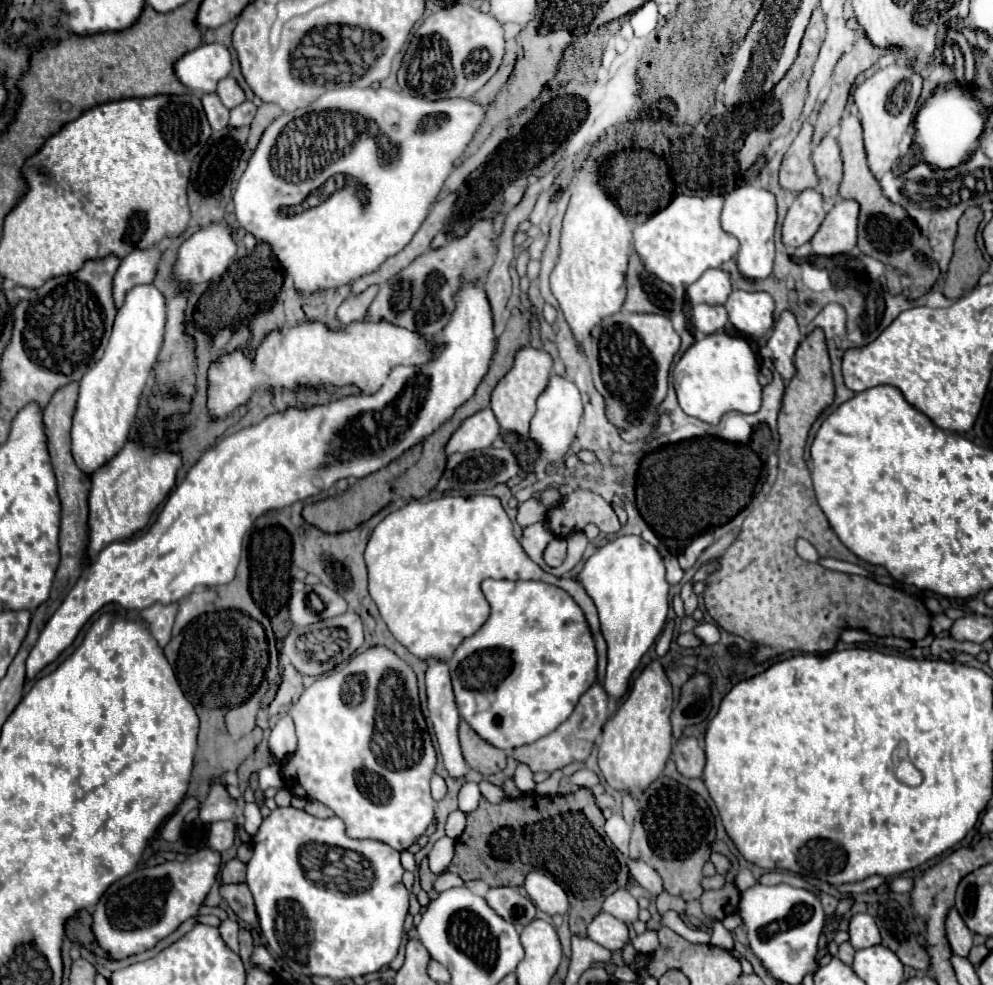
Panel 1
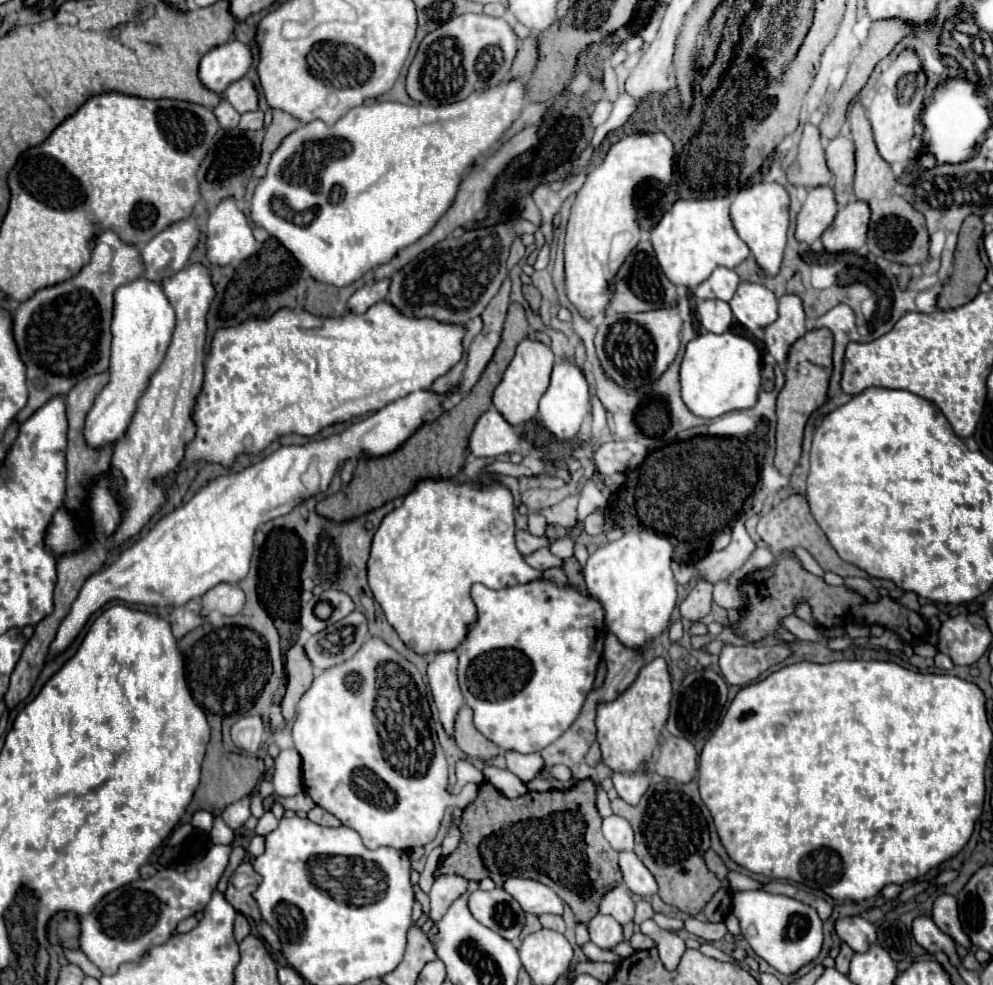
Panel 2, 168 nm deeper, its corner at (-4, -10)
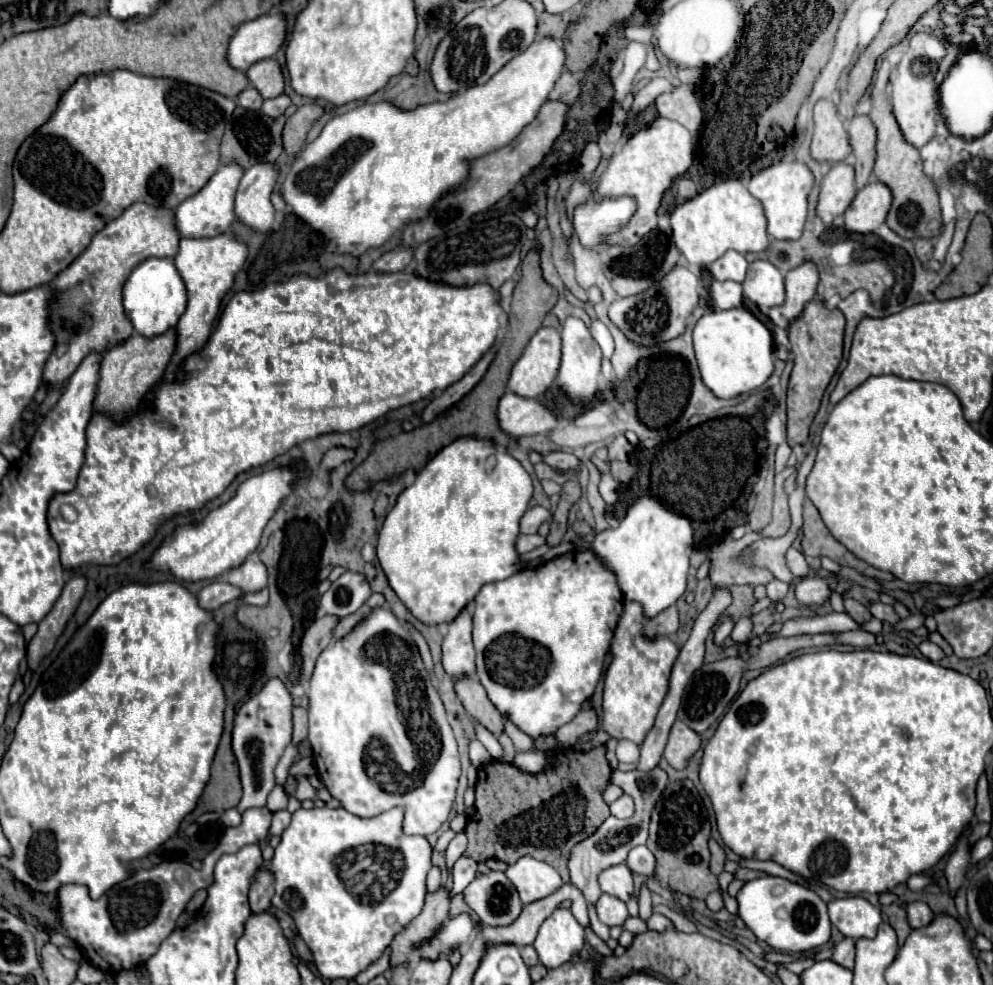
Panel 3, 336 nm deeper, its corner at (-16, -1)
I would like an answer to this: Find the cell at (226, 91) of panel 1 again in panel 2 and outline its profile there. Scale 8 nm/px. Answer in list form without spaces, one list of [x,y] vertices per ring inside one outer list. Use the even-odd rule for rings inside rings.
[[[244,76],[236,82],[232,82],[226,92],[224,98],[240,112],[248,112],[248,110],[258,110],[258,90],[254,88],[254,84]]]

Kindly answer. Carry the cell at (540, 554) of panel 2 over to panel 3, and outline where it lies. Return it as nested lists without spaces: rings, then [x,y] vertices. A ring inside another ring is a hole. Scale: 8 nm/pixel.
[[[520,535],[516,541],[516,549],[518,549],[518,553],[528,553],[544,543],[546,543],[546,539],[540,535]]]

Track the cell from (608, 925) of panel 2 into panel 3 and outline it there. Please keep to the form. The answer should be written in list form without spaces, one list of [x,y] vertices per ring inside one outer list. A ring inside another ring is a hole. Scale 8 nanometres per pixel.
[[[602,895],[596,903],[596,911],[598,911],[598,917],[602,923],[606,923],[608,927],[614,927],[614,925],[624,925],[624,921],[628,919],[628,909],[626,909],[626,903],[612,897],[612,895]]]

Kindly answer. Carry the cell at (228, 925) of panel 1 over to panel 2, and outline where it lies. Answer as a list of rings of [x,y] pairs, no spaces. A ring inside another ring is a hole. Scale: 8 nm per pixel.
[[[236,914],[236,924],[234,924],[234,934],[236,934],[236,940],[242,942],[248,934],[250,934],[252,926],[248,922],[248,918],[244,914]]]

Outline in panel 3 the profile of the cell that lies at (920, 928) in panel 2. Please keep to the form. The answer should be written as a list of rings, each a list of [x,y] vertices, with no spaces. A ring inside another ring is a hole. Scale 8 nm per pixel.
[[[912,903],[906,907],[908,911],[908,921],[910,921],[910,927],[912,929],[920,929],[920,927],[926,927],[934,921],[934,913],[932,909],[926,905],[926,903]]]

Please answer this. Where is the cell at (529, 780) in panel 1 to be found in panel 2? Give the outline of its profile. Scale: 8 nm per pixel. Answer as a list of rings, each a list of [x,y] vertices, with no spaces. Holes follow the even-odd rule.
[[[506,750],[504,752],[504,758],[506,758],[506,766],[510,772],[514,772],[520,780],[532,780],[534,774],[538,774],[544,766],[544,760],[538,752],[532,752],[532,754],[520,754],[520,752],[512,752],[512,750]]]

